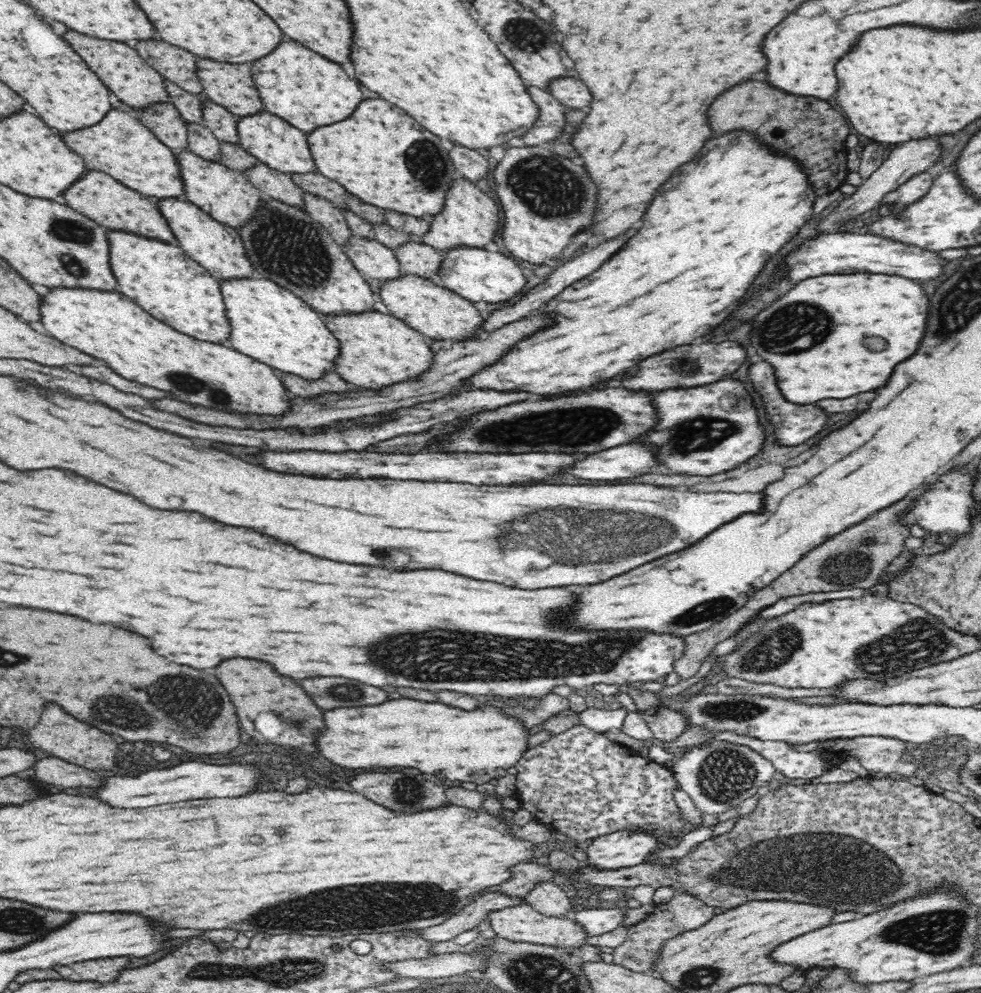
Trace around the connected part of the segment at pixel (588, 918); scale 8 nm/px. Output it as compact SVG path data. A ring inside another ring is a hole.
M587 908L573 911L570 916L586 931L588 937L596 937L622 926L624 909Z

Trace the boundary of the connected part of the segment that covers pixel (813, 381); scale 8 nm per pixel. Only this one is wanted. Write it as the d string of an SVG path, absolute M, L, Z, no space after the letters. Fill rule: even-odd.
M824 274L798 282L770 308L760 312L752 322L748 346L774 366L778 388L788 402L812 404L824 398L850 398L884 386L894 366L916 352L924 336L928 306L924 290L908 278L886 274ZM874 336L886 340L882 352L872 352L864 346L864 340Z

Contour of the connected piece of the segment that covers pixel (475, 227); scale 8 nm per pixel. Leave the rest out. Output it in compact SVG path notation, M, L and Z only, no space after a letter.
M459 175L452 177L448 192L444 195L446 195L446 200L444 200L442 210L431 216L428 232L421 235L423 244L443 251L460 246L484 248L484 244L490 242L500 228L498 204L478 189L474 181Z

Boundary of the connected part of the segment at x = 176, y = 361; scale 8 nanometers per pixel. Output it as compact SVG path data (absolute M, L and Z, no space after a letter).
M63 286L48 288L46 294L40 295L39 311L39 322L42 324L43 332L72 348L104 360L114 372L124 378L158 390L166 390L182 402L226 408L244 414L271 414L271 416L278 416L290 408L282 379L274 374L272 367L232 348L182 334L169 324L154 318L118 290L108 292Z

